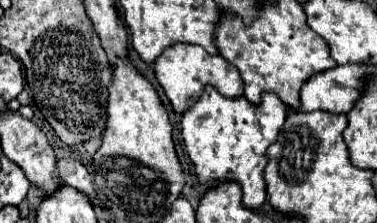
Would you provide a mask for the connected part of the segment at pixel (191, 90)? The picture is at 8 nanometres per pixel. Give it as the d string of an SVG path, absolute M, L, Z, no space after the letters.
M175 43L175 45L165 47L161 57L157 57L157 61L155 61L155 75L157 75L157 81L161 83L161 87L165 89L173 109L179 113L183 113L189 105L193 105L193 101L197 101L197 97L201 95L201 89L205 85L213 85L225 97L243 95L243 81L239 77L237 67L231 65L229 61L225 61L219 53L209 55L199 45Z

